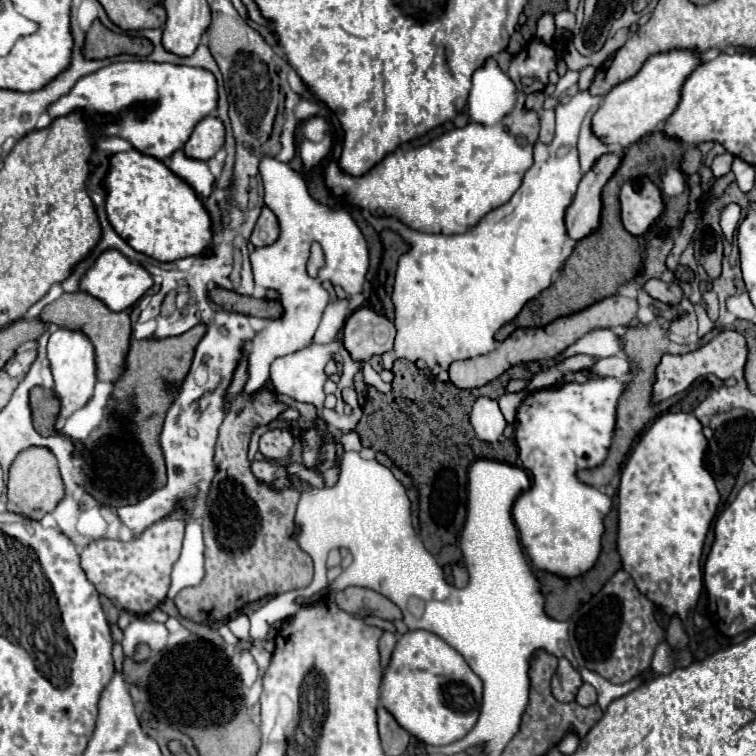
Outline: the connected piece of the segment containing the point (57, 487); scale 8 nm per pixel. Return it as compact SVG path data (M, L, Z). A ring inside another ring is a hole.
M26 448L22 450L10 466L8 478L8 512L18 512L30 520L42 520L64 496L64 486L58 474L58 464L54 454L48 448Z

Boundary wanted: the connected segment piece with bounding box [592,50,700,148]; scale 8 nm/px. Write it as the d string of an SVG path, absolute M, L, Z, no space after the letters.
M670 50L664 54L650 56L634 78L614 86L604 96L600 108L592 116L594 136L598 136L608 146L620 144L628 148L630 144L636 144L642 136L648 136L650 132L658 130L660 124L674 112L680 100L680 88L686 76L698 64L700 64L700 58L692 50Z

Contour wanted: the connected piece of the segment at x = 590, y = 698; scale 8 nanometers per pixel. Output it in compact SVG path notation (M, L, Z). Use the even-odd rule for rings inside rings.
M584 684L584 686L578 690L576 702L582 704L582 706L590 706L590 704L594 704L594 702L596 702L596 690L594 690L590 684Z

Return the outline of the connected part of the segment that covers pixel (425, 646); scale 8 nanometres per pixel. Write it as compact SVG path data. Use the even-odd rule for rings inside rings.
M414 630L402 634L398 646L394 648L390 666L382 676L382 704L398 720L398 724L402 724L402 728L406 728L424 744L446 746L464 738L476 724L482 706L482 680L442 638L426 630Z

